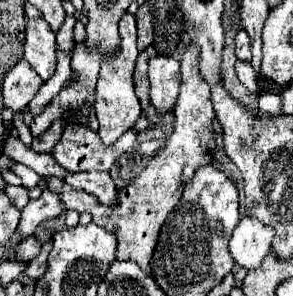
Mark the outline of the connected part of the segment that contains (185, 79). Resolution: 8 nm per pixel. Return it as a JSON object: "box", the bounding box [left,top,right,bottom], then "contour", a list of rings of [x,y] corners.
{"box":[49,45,213,275],"contour":[[[187,45],[185,53],[181,57],[181,93],[175,103],[175,131],[167,139],[165,147],[159,149],[159,153],[147,163],[147,167],[133,179],[129,185],[119,189],[119,199],[115,205],[107,207],[99,203],[93,195],[87,195],[83,191],[75,191],[67,187],[59,177],[49,177],[49,189],[59,191],[61,199],[65,203],[65,209],[75,209],[79,213],[87,211],[91,213],[93,221],[109,231],[115,231],[117,235],[117,259],[119,261],[135,261],[147,275],[151,275],[151,255],[155,251],[155,243],[159,241],[159,231],[171,213],[171,209],[181,199],[185,183],[193,177],[195,169],[201,165],[211,163],[213,159],[213,105],[211,105],[211,91],[207,81],[201,77],[197,69],[197,47]]]}

